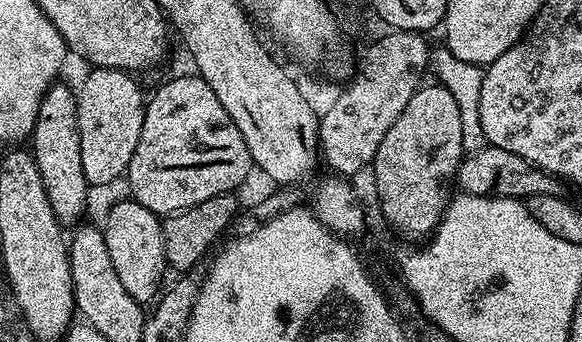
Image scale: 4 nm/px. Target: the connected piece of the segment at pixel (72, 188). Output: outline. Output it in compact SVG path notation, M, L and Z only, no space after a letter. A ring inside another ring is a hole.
M55 83L45 92L39 103L39 115L31 134L31 152L39 167L39 179L43 179L43 191L47 191L47 203L62 226L73 227L82 220L85 200L91 186L83 175L83 151L79 143L77 122L77 93L62 83Z

